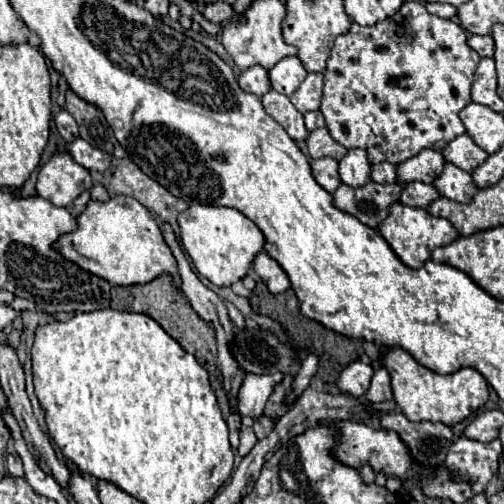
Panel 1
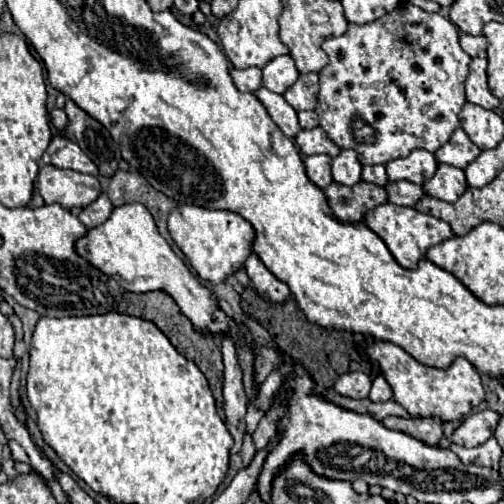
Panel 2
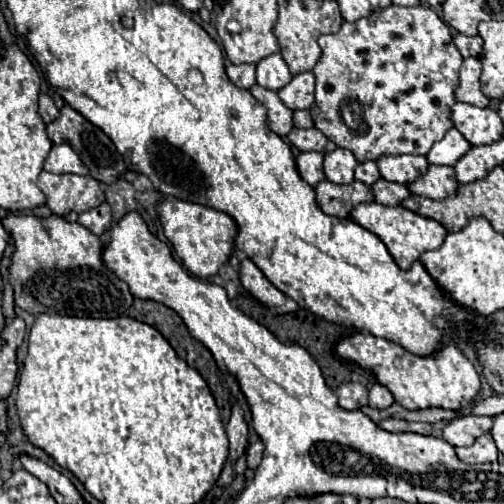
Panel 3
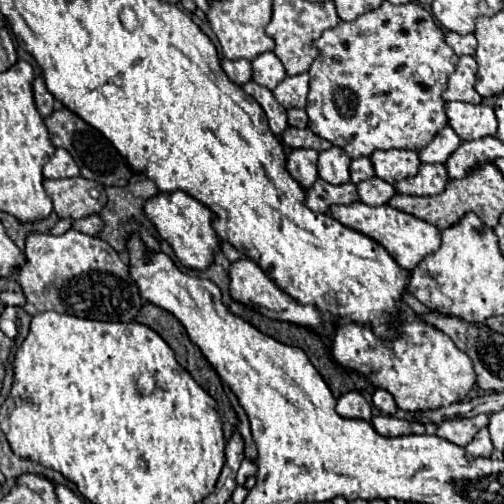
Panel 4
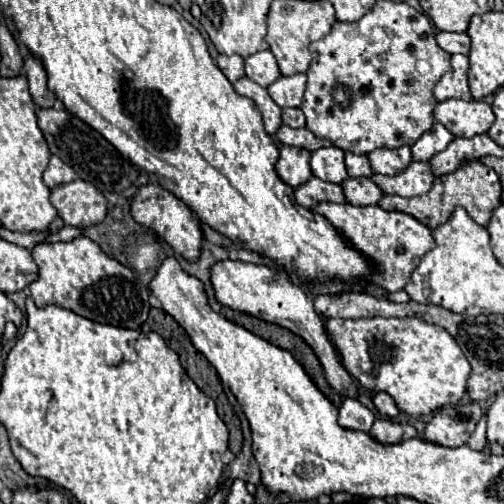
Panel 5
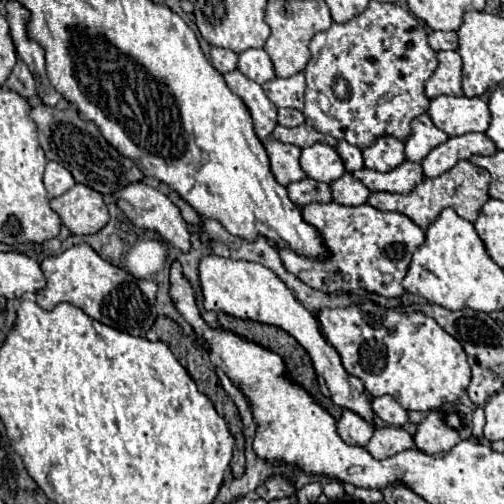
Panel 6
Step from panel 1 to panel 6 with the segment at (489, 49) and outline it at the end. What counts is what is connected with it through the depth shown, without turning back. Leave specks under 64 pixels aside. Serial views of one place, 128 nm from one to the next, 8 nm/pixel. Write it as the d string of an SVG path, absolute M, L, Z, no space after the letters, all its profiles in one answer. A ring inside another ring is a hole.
M430 32L428 44L432 50L456 50L458 48L458 36L456 32Z

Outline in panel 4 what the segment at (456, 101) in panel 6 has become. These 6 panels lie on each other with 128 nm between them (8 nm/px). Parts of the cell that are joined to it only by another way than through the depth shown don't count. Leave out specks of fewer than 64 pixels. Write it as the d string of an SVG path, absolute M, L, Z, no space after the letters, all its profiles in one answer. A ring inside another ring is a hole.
M448 102L446 116L448 124L462 140L476 140L496 134L496 114L486 104Z

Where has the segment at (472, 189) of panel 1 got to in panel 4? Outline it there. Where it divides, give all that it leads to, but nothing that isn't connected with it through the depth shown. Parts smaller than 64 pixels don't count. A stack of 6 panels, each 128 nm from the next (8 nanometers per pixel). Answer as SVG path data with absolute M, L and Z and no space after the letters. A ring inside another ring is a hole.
M422 164L416 176L398 180L392 186L396 188L398 194L434 196L446 188L446 182L448 182L448 174L444 164Z

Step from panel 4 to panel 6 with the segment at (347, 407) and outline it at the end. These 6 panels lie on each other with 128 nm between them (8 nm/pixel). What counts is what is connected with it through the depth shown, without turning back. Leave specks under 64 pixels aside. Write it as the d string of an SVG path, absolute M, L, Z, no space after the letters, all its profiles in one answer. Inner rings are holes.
M344 410L340 422L338 422L338 434L340 438L346 442L346 444L352 444L352 446L366 446L368 440L372 438L372 426L362 420L358 414L350 412L350 410Z

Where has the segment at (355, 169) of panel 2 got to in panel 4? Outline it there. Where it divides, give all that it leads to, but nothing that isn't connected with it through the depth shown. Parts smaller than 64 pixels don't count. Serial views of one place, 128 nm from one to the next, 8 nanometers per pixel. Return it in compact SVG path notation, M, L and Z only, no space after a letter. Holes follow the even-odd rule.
M332 146L318 154L318 176L330 184L350 182L348 166L350 166L348 154L338 146Z

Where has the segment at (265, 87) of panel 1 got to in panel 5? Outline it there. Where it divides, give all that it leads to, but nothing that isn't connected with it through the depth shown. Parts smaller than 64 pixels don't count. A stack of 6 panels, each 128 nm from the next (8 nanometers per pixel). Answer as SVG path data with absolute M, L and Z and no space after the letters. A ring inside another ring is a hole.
M220 54L218 56L218 68L224 72L224 76L230 80L230 82L236 82L238 78L244 76L244 58L242 56L226 56L226 54Z

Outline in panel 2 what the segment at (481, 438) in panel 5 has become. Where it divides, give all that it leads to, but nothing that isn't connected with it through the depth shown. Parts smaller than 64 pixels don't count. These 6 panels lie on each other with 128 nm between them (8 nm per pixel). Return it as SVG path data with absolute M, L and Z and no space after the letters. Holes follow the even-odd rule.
M490 438L484 444L474 446L474 448L464 448L464 446L458 446L458 444L450 444L450 450L456 452L458 458L464 464L480 464L480 466L496 468L500 458L502 458L502 448L498 446L496 438Z

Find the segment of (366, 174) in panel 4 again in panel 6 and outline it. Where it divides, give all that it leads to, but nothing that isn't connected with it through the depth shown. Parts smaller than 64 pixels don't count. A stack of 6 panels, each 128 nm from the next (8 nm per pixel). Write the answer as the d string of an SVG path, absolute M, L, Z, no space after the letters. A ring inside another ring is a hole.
M340 140L338 146L336 146L336 150L338 150L340 158L344 160L344 166L346 166L348 172L360 170L360 168L364 166L364 162L362 162L362 150L360 150L360 148L348 144L346 140Z

